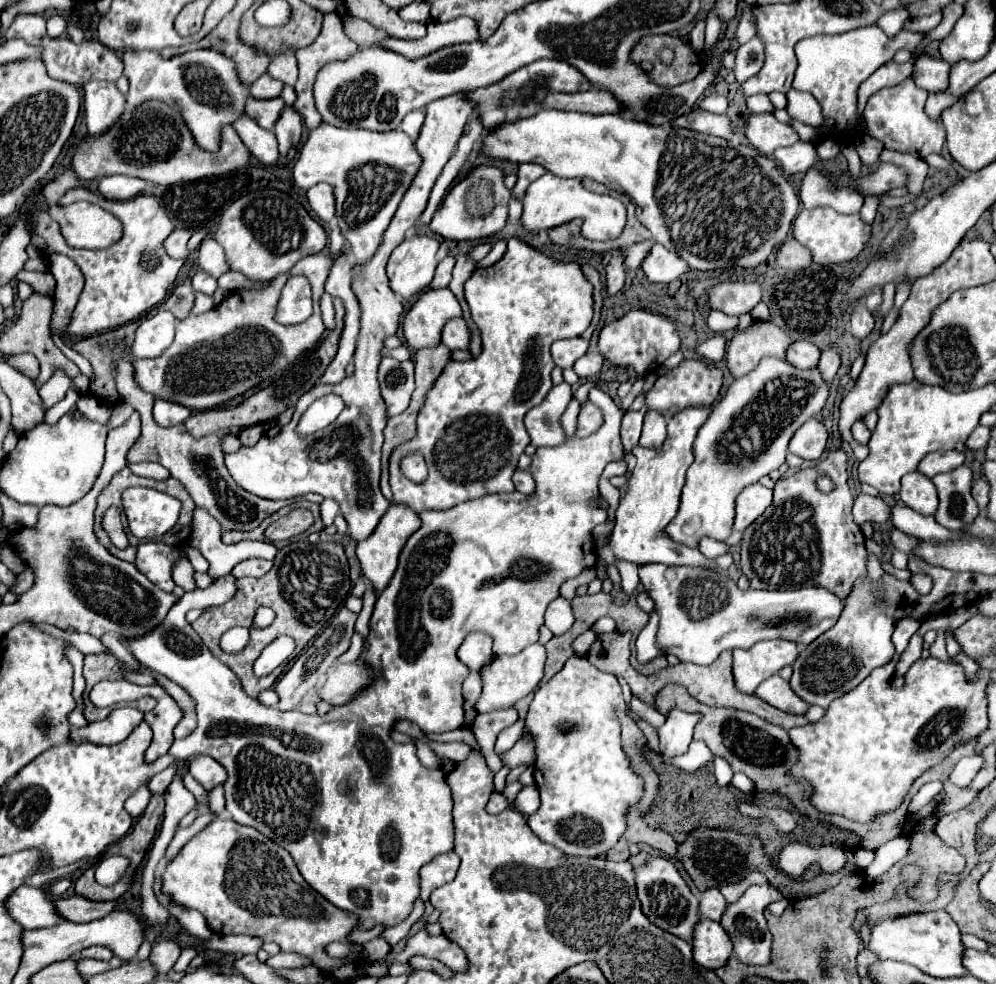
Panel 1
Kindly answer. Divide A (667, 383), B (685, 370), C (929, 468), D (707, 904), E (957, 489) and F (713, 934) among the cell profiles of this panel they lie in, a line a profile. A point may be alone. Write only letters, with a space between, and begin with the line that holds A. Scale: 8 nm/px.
A B
C
D
E
F

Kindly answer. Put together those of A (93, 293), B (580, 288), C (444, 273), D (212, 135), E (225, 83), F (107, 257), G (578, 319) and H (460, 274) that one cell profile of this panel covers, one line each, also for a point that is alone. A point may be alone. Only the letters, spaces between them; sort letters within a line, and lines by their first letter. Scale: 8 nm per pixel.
A F
B G
C
D E
H

